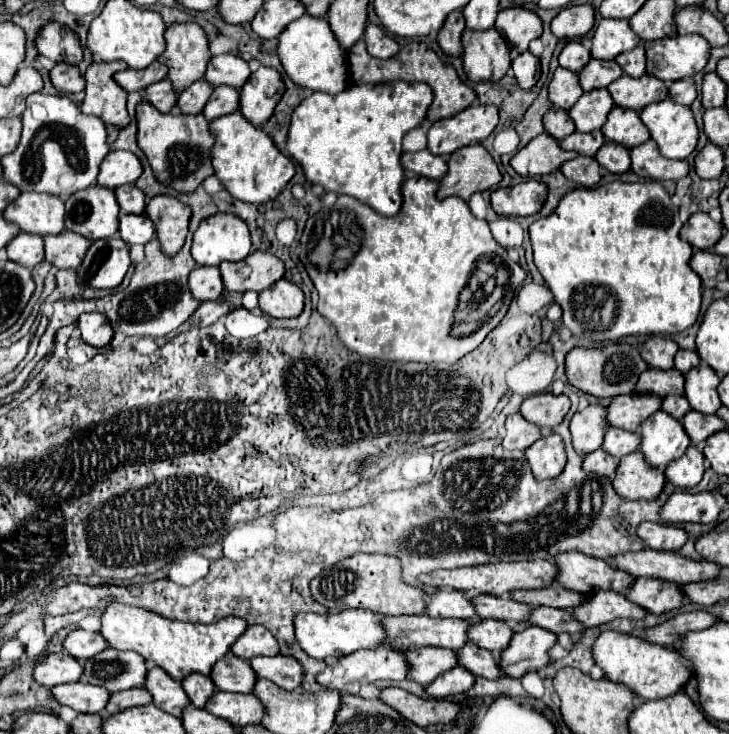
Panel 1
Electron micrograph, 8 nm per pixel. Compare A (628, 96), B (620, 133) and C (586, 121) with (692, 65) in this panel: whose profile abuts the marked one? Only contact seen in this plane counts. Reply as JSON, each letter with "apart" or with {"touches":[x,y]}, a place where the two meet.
{"A":{"touches":[657,78]},"B":"apart","C":"apart"}

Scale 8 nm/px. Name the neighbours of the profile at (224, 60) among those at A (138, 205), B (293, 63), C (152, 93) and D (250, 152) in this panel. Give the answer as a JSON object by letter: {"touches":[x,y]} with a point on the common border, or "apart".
{"A":"apart","B":"apart","C":"apart","D":"apart"}

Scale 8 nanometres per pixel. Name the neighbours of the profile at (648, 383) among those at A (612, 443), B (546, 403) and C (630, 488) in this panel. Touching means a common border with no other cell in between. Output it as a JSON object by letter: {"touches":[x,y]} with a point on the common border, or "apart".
{"A":"apart","B":"apart","C":"apart"}

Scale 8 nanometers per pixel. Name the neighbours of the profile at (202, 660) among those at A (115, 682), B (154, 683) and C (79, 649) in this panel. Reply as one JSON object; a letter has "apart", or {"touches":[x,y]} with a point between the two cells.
{"A":{"touches":[133,651]},"B":{"touches":[166,673]},"C":{"touches":[105,639]}}

